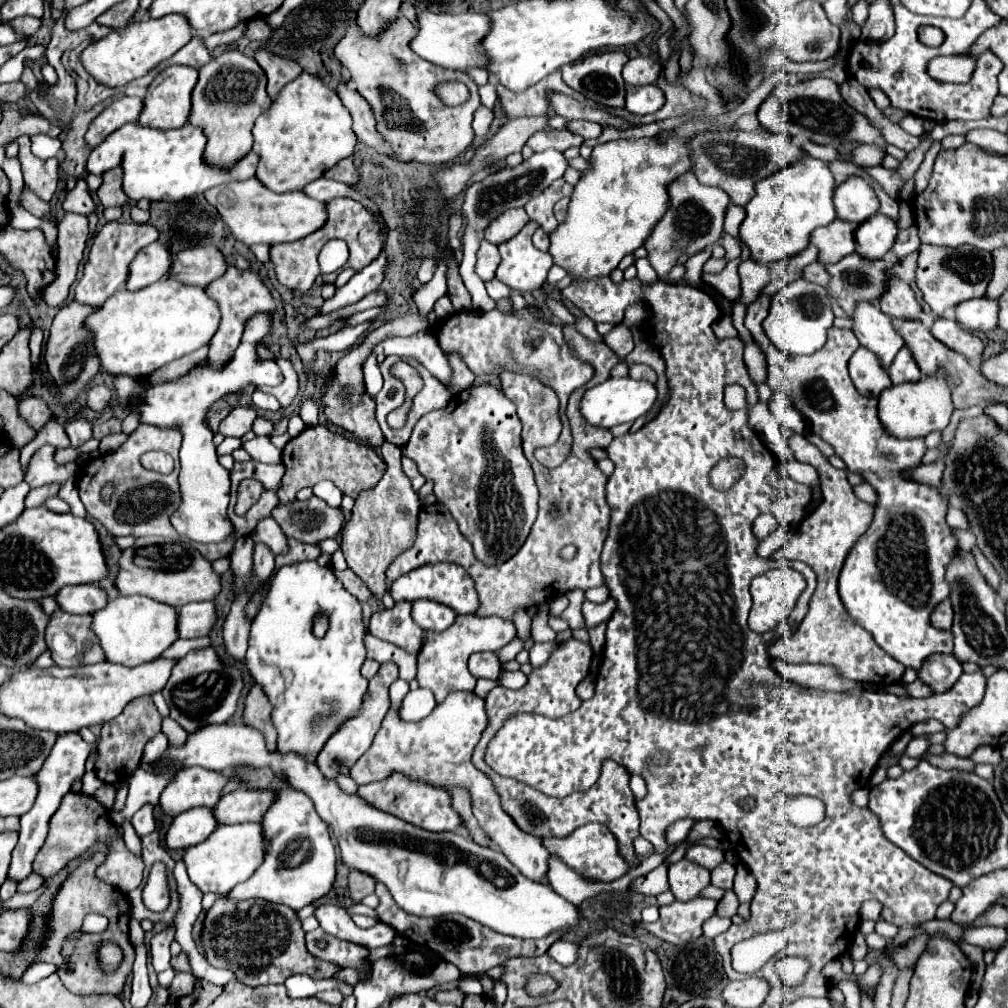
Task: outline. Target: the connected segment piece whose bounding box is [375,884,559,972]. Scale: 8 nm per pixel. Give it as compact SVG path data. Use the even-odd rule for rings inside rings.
M377 884L375 894L381 900L381 904L377 908L381 922L393 926L397 932L407 936L409 940L415 940L415 944L429 948L437 958L443 958L443 960L455 964L461 972L487 972L489 968L499 964L501 956L539 956L539 954L547 952L549 946L559 938L559 934L553 932L551 936L545 936L543 940L519 940L513 936L503 936L503 934L499 934L467 916L459 916L459 914L441 916L441 918L419 918L419 916L411 916L411 914L403 912L395 904L395 900L391 900L391 894L387 892L385 884ZM473 936L483 936L483 938L473 938Z

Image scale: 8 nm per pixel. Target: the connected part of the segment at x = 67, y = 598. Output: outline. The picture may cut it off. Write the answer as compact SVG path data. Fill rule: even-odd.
M83 584L83 586L65 586L57 594L61 610L69 614L93 614L107 604L107 592L97 584Z

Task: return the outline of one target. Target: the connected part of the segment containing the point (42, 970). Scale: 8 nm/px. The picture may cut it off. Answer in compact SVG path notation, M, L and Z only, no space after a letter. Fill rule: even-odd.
M37 963L26 969L21 979L26 984L33 984L41 979L48 977L56 971L57 967L53 964Z

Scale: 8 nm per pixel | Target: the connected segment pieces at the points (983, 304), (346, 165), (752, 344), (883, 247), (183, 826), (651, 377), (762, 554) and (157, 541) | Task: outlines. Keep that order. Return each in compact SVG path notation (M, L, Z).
M987 296L967 300L955 308L959 324L971 332L987 332L997 328L997 314L999 314L999 304L997 300L991 300Z
M353 156L341 160L335 168L331 168L331 170L325 174L325 178L341 180L341 182L345 182L345 184L357 184L357 182L359 182L359 170L357 170L357 166L355 166L355 162L353 162Z
M751 338L745 344L745 364L749 368L749 374L755 382L763 382L767 380L767 366L765 366L765 356L761 352L761 348L757 346L757 342Z
M875 214L863 224L859 224L855 238L857 238L857 254L869 260L881 260L895 244L897 224L889 216Z
M191 808L191 812L181 812L179 816L175 816L173 824L167 830L165 844L173 850L195 846L207 840L215 826L217 820L211 808Z
M629 364L629 376L635 380L647 380L647 382L657 382L657 376L651 366L647 364Z
M777 528L773 534L769 534L767 538L761 540L761 544L757 548L757 556L759 558L771 558L771 554L775 550L779 550L783 544L785 544L785 530Z
M159 536L137 538L133 548L123 550L119 566L121 570L115 584L123 596L143 594L157 602L181 608L183 604L189 602L215 600L217 594L221 592L221 574L213 570L211 562L203 558L187 538L177 540Z

